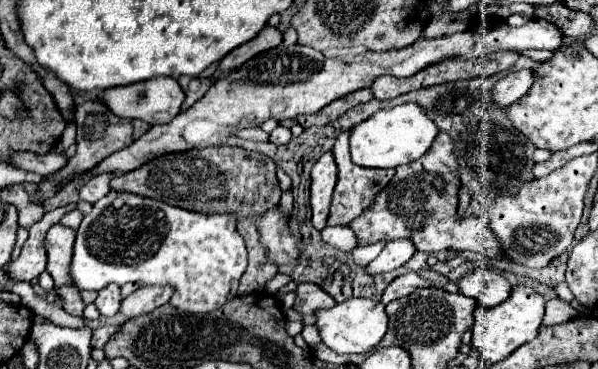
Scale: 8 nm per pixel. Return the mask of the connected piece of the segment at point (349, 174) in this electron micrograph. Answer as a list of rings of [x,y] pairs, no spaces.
[[[350,129],[344,131],[332,149],[332,155],[336,159],[338,165],[338,183],[334,189],[334,197],[332,197],[332,207],[330,207],[330,217],[328,217],[328,225],[348,225],[352,219],[356,219],[374,199],[374,195],[388,185],[388,181],[394,177],[394,171],[390,169],[368,169],[368,167],[358,167],[356,163],[352,163],[350,159]]]

